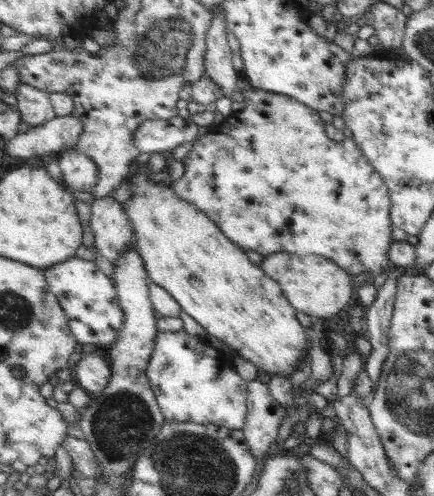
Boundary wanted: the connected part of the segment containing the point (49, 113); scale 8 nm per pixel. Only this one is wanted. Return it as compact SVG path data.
M21 83L16 92L17 106L28 127L43 126L57 118L54 105L50 102L50 94L42 92L30 84Z

